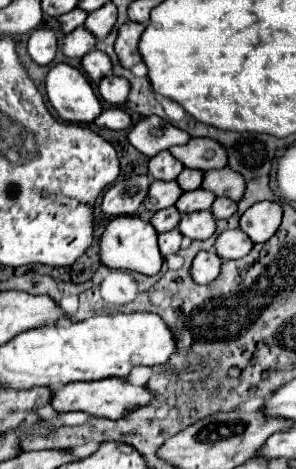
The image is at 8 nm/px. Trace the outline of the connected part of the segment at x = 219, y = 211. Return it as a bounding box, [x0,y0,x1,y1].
[210,198,238,220]

